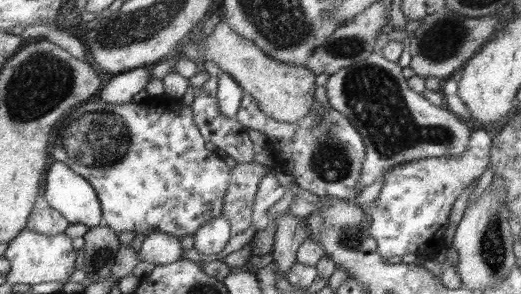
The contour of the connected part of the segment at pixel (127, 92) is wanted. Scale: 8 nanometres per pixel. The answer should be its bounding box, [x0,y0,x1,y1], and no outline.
[97,66,150,105]

